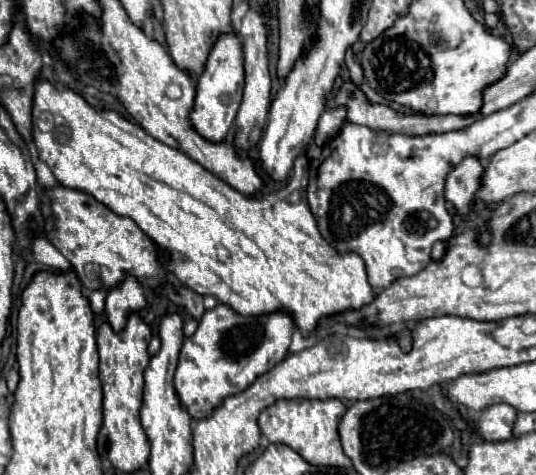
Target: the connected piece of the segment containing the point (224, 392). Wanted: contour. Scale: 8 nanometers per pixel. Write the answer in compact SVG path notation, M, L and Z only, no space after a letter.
M225 304L205 312L197 332L183 340L179 366L173 378L183 408L195 420L211 416L209 408L219 408L227 396L243 392L259 374L271 370L287 356L293 330L295 324L285 312L243 318Z

